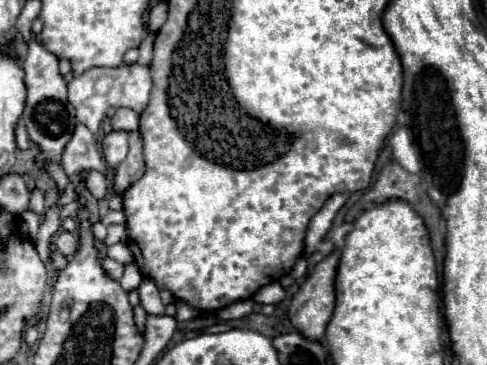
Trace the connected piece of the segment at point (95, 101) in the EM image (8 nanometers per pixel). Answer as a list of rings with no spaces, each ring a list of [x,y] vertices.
[[[134,63],[134,65],[120,65],[114,69],[92,67],[68,83],[68,101],[76,109],[78,121],[86,125],[98,139],[103,119],[107,116],[107,109],[130,107],[136,113],[142,113],[144,107],[148,105],[150,89],[152,89],[152,75],[150,67],[146,65]]]

